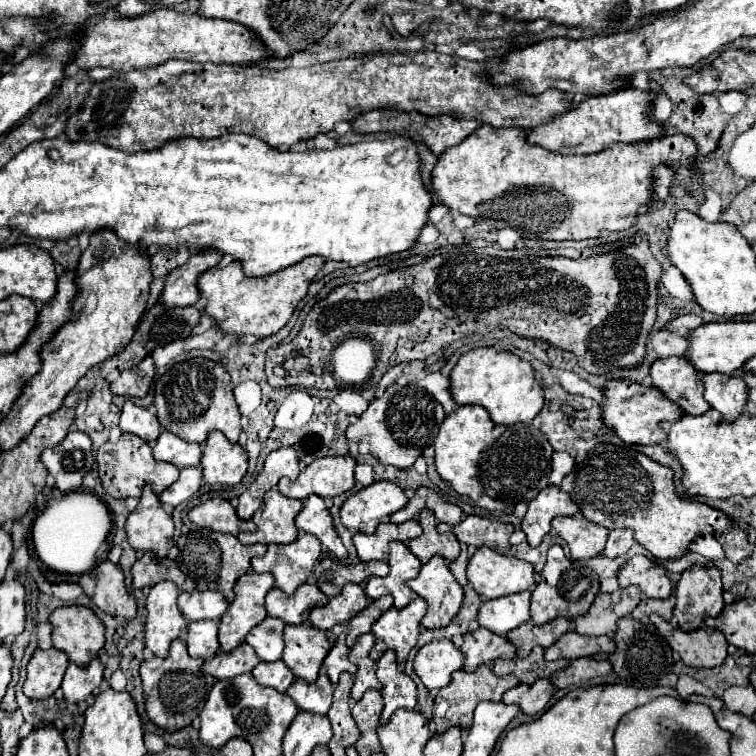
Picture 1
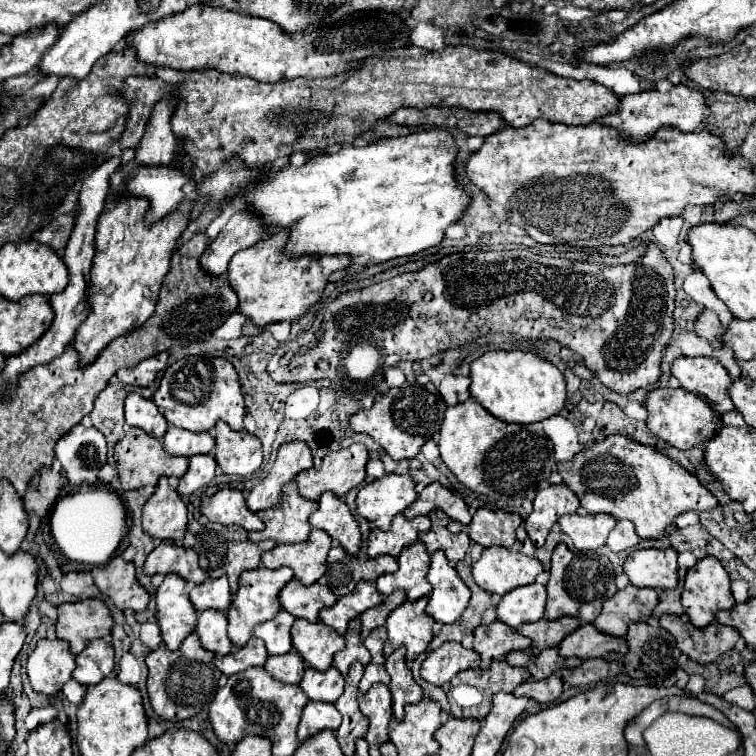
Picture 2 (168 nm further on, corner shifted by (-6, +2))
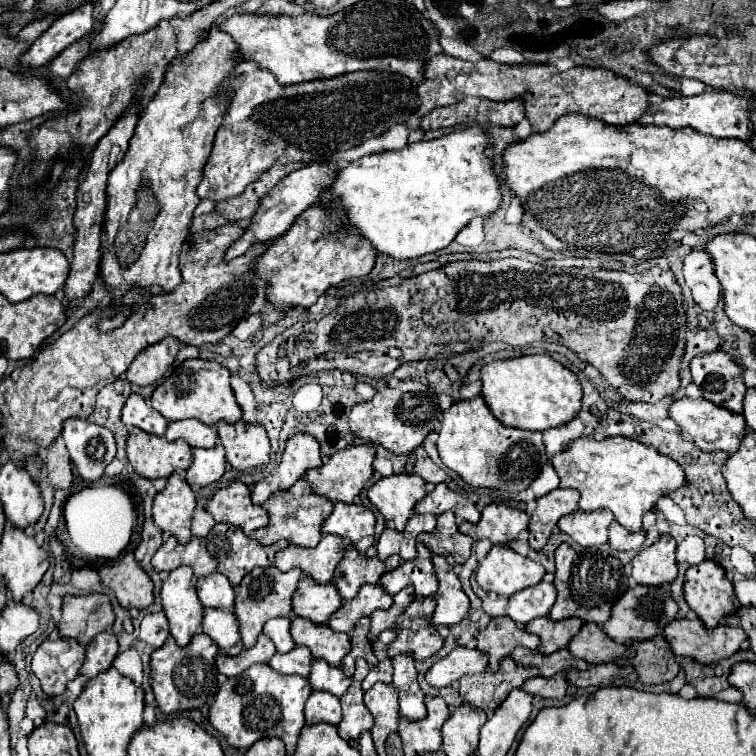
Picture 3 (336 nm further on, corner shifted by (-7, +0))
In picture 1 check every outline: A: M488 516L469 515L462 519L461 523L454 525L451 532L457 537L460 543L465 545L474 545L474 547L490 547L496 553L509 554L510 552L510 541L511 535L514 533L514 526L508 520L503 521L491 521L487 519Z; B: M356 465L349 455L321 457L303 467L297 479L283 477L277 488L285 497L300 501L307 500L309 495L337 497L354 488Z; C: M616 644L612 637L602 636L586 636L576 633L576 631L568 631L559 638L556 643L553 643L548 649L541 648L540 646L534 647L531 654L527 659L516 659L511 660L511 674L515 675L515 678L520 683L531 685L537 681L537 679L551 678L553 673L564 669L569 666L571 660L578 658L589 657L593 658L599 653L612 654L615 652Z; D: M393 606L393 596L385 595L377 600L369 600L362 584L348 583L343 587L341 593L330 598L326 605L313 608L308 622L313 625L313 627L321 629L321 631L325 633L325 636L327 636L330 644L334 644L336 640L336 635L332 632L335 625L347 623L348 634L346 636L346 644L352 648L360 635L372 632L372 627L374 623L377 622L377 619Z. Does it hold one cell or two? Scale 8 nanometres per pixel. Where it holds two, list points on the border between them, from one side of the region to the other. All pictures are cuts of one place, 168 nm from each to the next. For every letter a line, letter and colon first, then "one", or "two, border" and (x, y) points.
A: one
B: one
C: two, border (544, 649), (543, 655), (547, 660), (566, 658), (569, 661)
D: two, border (370, 600), (359, 612), (347, 623)

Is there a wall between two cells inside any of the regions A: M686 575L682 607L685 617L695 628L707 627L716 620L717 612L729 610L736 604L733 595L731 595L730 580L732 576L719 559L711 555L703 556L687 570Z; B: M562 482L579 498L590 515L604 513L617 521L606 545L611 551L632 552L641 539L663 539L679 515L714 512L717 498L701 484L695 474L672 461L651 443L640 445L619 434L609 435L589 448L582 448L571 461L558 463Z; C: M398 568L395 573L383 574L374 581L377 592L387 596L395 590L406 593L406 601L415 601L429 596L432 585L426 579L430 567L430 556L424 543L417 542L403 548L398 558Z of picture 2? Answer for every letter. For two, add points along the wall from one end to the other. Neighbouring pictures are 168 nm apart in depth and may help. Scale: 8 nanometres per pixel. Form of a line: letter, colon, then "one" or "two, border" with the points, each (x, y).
A: one
B: two, border (617, 521), (621, 519), (628, 520), (634, 526), (636, 534), (640, 539)
C: one

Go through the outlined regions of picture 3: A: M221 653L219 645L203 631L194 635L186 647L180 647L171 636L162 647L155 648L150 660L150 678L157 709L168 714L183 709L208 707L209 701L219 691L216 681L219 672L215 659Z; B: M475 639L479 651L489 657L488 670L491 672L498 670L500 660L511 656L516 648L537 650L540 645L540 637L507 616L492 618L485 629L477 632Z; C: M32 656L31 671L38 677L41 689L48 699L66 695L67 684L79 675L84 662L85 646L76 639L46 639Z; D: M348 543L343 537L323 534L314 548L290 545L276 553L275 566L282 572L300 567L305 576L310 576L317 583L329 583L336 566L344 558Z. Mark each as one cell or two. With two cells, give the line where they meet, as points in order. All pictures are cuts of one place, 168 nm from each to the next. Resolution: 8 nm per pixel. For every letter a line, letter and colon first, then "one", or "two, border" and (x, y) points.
A: one
B: one
C: one
D: one

